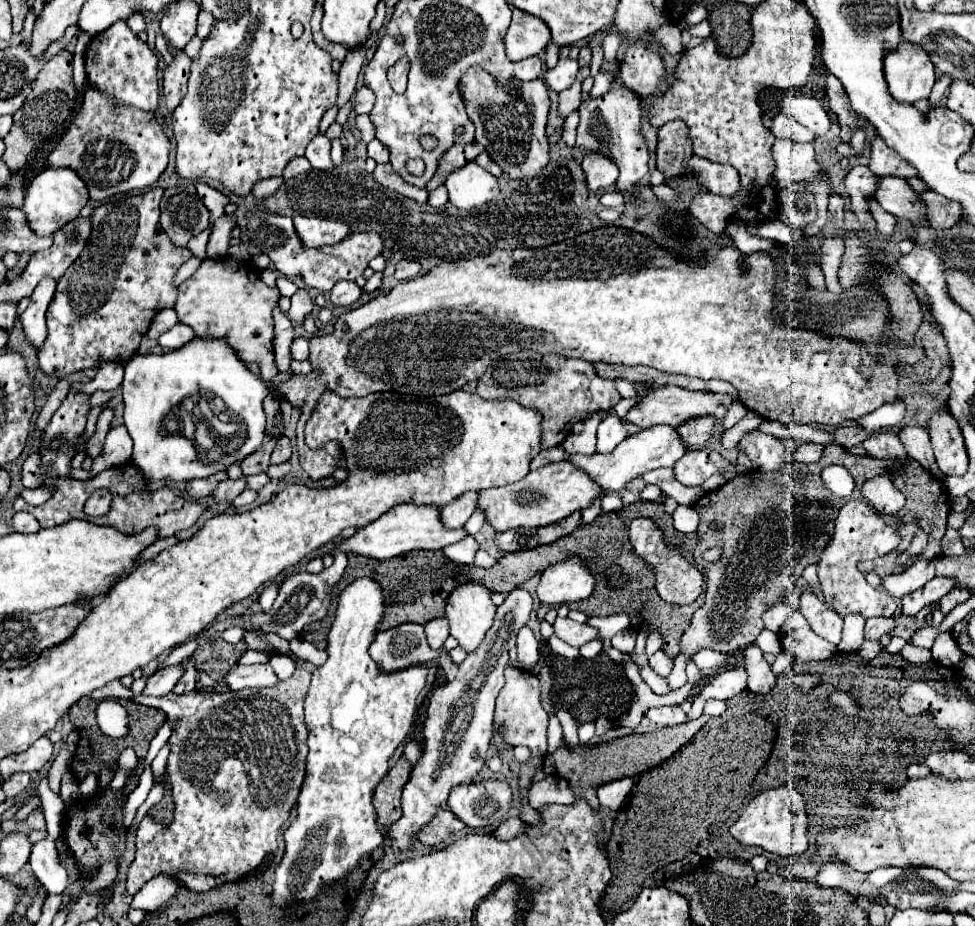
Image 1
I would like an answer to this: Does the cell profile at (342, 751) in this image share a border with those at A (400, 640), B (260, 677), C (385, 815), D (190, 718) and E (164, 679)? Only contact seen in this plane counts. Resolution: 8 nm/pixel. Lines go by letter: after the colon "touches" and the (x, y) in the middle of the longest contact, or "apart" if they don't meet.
A: touches (385, 670)
B: apart
C: touches (373, 797)
D: touches (306, 739)
E: apart

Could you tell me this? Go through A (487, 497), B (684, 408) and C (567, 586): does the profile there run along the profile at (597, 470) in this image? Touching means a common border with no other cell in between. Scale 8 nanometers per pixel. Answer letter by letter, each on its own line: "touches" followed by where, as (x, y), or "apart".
A: touches (588, 475)
B: touches (659, 424)
C: apart

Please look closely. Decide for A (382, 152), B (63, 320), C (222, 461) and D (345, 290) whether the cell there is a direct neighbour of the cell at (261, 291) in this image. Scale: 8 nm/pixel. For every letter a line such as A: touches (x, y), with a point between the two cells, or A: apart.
A: apart
B: touches (175, 298)
C: touches (227, 343)
D: apart

